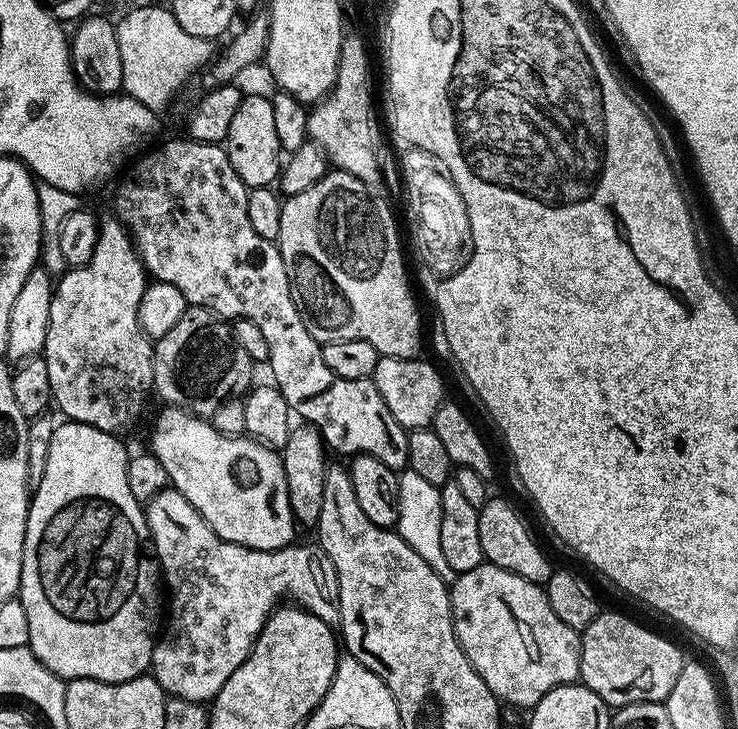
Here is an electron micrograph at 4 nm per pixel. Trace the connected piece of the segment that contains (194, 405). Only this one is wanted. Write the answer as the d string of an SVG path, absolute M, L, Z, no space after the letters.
M190 306L174 322L174 326L152 346L152 387L155 395L164 399L165 405L181 408L194 416L211 418L227 401L239 397L245 390L253 387L252 368L254 362L234 338L229 321L221 318L208 308Z

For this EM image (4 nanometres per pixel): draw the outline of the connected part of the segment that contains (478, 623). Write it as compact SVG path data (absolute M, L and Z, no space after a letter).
M485 562L474 566L472 570L468 570L466 573L457 575L456 579L451 581L450 595L452 598L454 634L458 638L462 650L466 654L470 666L474 666L474 670L480 675L482 682L486 682L486 686L490 686L490 690L496 695L497 700L503 702L505 705L513 704L516 708L531 710L536 707L538 701L542 698L546 698L546 694L550 694L550 690L554 690L563 684L574 684L579 681L581 633L576 632L570 626L566 626L566 622L562 622L562 618L558 618L558 614L554 614L554 610L550 610L548 596L544 593L541 585L530 582L526 578L522 578L510 570L502 570L502 566L494 566L493 564Z

